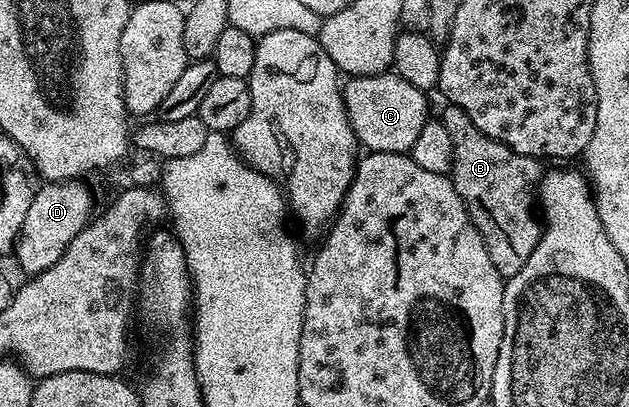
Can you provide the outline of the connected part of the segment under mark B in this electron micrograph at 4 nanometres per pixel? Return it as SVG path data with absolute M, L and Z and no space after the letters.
M446 103L444 107L445 109L439 112L439 118L443 126L447 126L447 134L451 134L453 147L451 179L455 190L465 204L471 222L479 230L487 246L487 254L491 254L491 262L495 262L495 270L499 270L502 278L519 274L519 270L527 266L527 258L531 258L543 231L542 221L535 211L535 193L543 175L542 161L535 156L519 154L503 142L483 134L483 130L479 130L479 126L475 126L475 122L471 122L471 118L467 118L467 114L459 106Z

